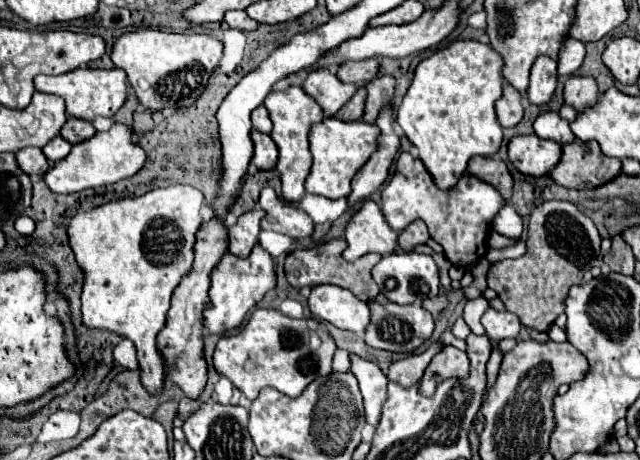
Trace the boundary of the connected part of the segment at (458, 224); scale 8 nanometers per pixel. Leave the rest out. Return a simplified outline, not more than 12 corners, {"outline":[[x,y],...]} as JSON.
{"outline":[[400,154],[382,190],[396,232],[424,220],[454,266],[486,256],[506,200],[464,174],[440,190]]}

